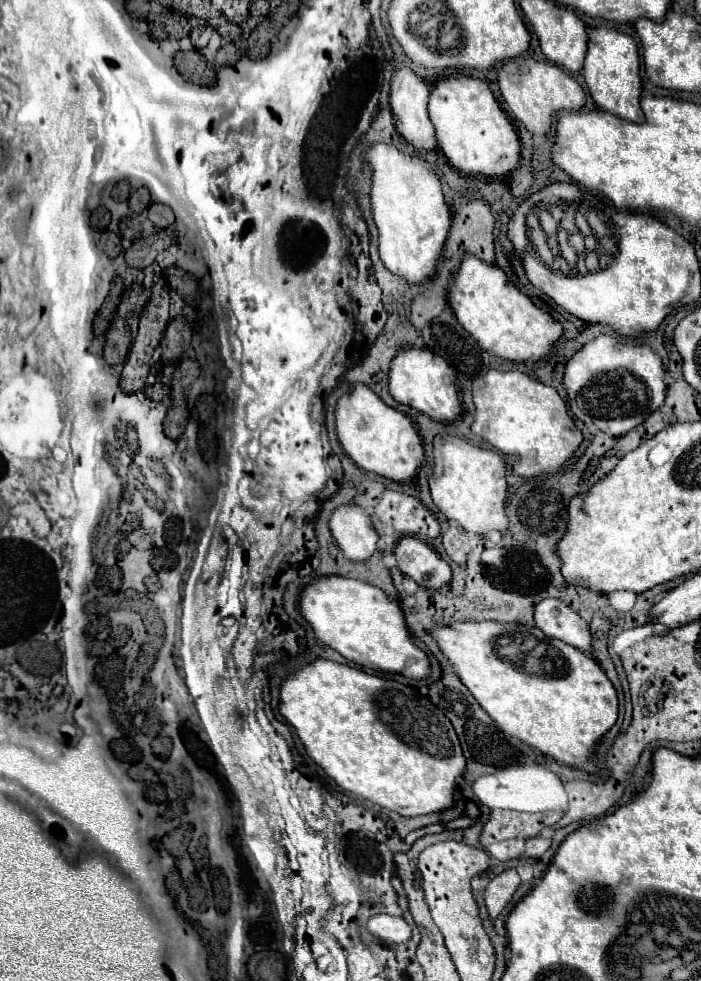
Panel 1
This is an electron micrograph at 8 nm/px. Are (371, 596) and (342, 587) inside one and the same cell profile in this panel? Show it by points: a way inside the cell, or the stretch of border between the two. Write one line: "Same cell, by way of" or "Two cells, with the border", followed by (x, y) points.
Same cell, by way of (357, 586)

